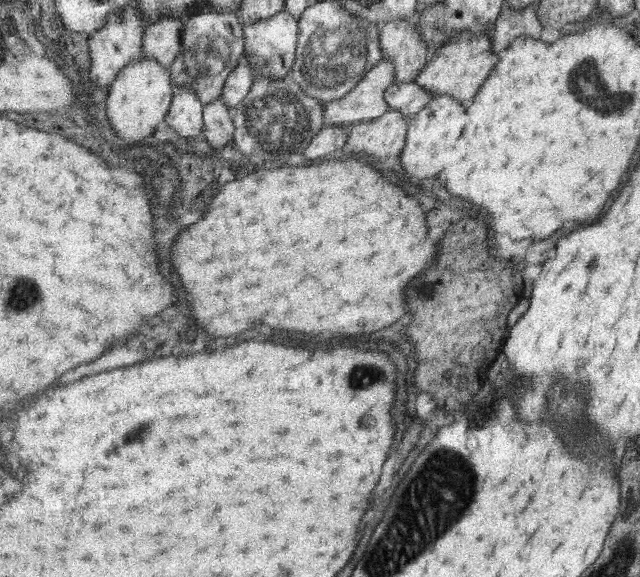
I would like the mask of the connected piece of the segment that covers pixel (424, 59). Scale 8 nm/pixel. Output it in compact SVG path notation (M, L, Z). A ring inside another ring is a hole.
M396 19L385 24L380 43L384 53L382 59L396 63L394 82L398 85L414 82L431 57L431 46L420 37L414 19Z

